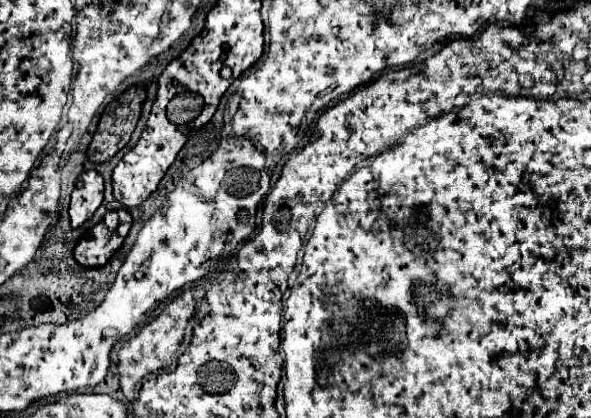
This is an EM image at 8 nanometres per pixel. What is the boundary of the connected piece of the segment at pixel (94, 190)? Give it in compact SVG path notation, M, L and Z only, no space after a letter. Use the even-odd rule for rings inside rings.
M92 169L92 171L84 171L78 181L76 181L76 189L72 191L72 199L70 199L70 221L72 227L80 227L82 223L86 223L94 211L100 207L104 199L104 181L102 177Z

